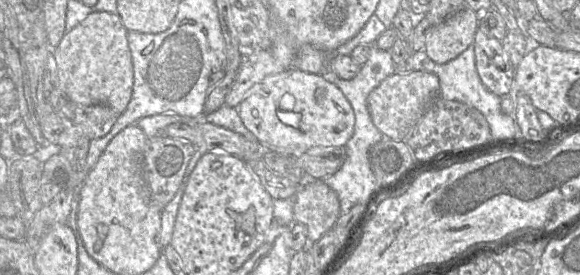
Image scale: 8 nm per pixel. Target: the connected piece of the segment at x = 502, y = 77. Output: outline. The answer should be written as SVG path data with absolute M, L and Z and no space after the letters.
M477 29L473 46L478 75L486 88L497 96L507 95L514 82L515 68L504 54L502 41Z

